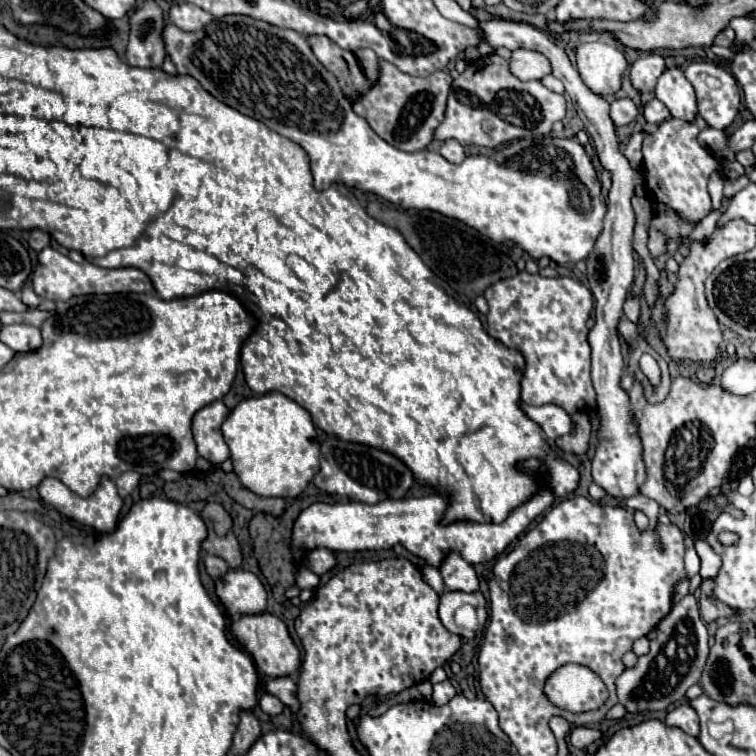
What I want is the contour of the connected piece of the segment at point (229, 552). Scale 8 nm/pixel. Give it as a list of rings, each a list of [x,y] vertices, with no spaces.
[[[208,503],[202,511],[202,519],[208,525],[208,539],[202,543],[202,549],[216,557],[224,557],[230,569],[240,569],[242,551],[232,531],[232,519],[224,507],[220,503]]]

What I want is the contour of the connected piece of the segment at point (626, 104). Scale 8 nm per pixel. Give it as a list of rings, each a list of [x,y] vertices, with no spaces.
[[[614,99],[610,103],[610,119],[616,127],[632,123],[636,115],[638,115],[638,107],[630,99]]]

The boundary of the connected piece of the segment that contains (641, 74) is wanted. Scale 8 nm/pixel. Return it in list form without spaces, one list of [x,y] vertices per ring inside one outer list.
[[[650,53],[646,57],[640,57],[630,67],[630,81],[632,87],[640,93],[652,93],[656,87],[656,81],[660,73],[666,69],[666,61],[658,53]]]

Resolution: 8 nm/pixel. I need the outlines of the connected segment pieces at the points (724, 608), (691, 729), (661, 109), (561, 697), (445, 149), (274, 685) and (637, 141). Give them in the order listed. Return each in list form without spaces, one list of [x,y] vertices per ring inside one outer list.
[[[702,579],[700,595],[698,595],[698,605],[700,605],[700,615],[702,615],[702,619],[706,623],[712,623],[712,621],[722,619],[722,617],[730,617],[734,613],[734,609],[730,609],[728,605],[720,603],[718,599],[714,599],[712,587],[714,587],[712,579]]]
[[[678,705],[676,709],[672,709],[666,715],[666,725],[668,727],[678,727],[678,729],[682,729],[684,733],[688,733],[692,737],[696,737],[698,731],[700,731],[698,715],[690,705]]]
[[[650,99],[646,105],[644,105],[644,119],[648,121],[648,123],[652,123],[652,125],[660,125],[662,121],[666,121],[666,119],[670,119],[672,115],[668,113],[668,109],[666,109],[666,105],[662,103],[662,101],[658,101],[658,99]]]
[[[564,665],[554,671],[544,693],[554,705],[562,705],[562,709],[572,713],[598,709],[608,699],[600,677],[582,665]]]
[[[456,139],[444,141],[442,147],[440,147],[440,155],[442,155],[444,159],[448,159],[450,163],[460,163],[460,161],[464,161],[464,157],[466,157],[464,147],[462,147]]]
[[[278,677],[278,679],[268,679],[266,691],[278,697],[290,711],[298,711],[298,697],[296,697],[296,683],[290,677]]]
[[[634,133],[625,148],[624,155],[629,160],[633,169],[639,169],[642,163],[642,143],[645,137],[645,133]]]

